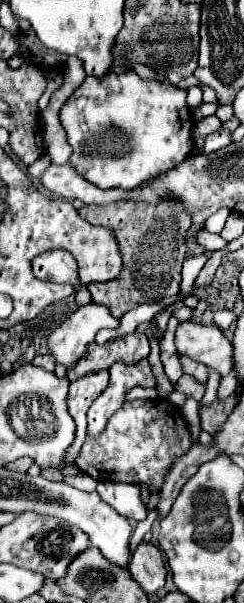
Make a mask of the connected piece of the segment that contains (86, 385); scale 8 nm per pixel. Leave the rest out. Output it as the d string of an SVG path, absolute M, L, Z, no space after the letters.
M98 372L98 374L90 374L84 376L76 382L70 384L70 392L68 392L68 412L72 414L74 422L76 422L76 440L72 442L72 448L68 448L68 458L64 460L64 464L58 466L58 470L66 476L76 476L80 470L76 468L76 456L84 444L84 436L86 436L86 412L92 404L92 400L96 400L96 396L100 396L100 392L108 386L108 372Z

